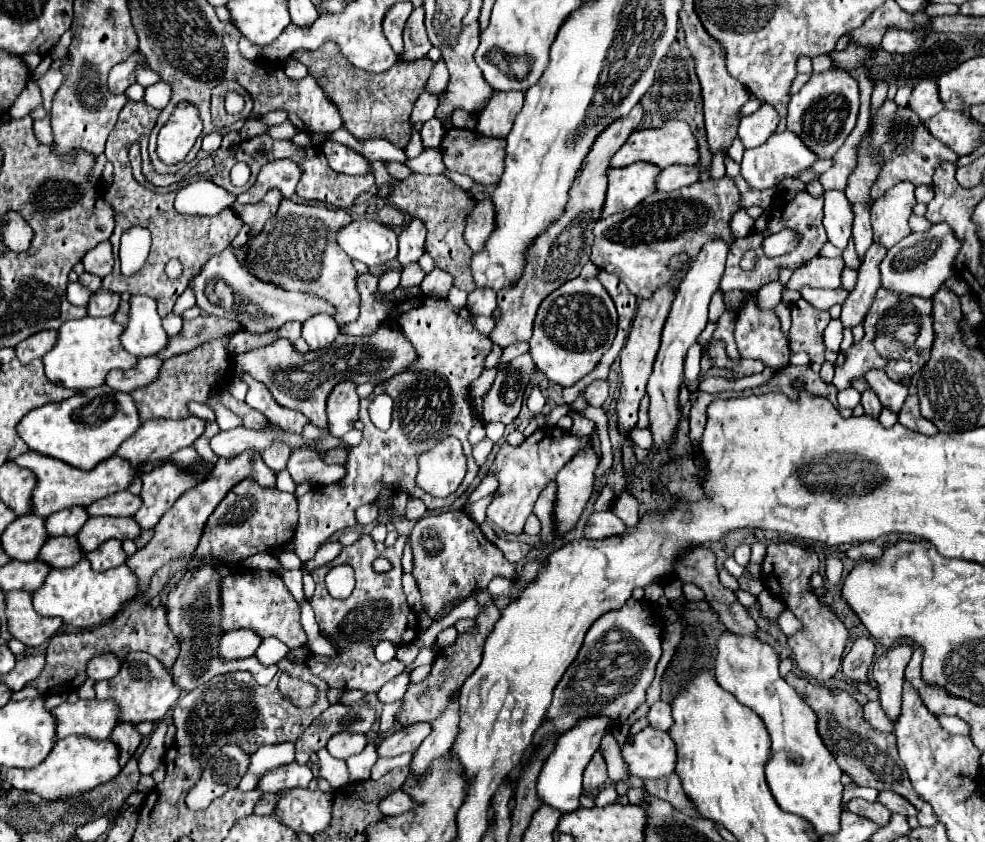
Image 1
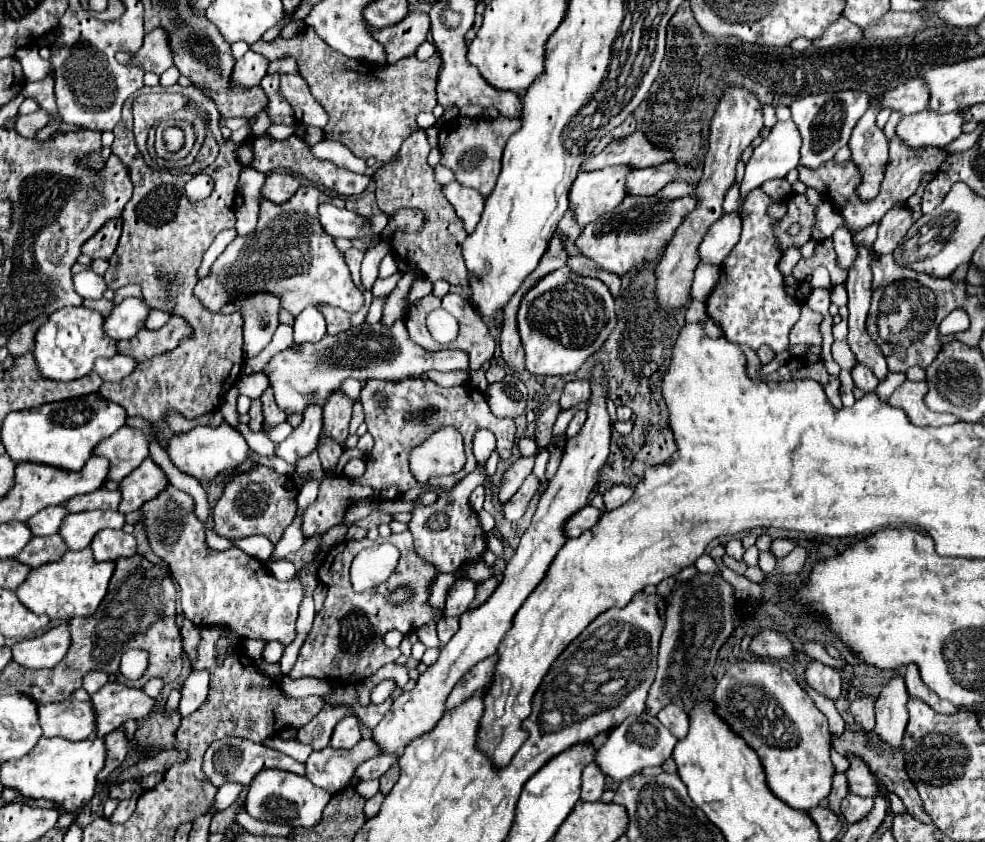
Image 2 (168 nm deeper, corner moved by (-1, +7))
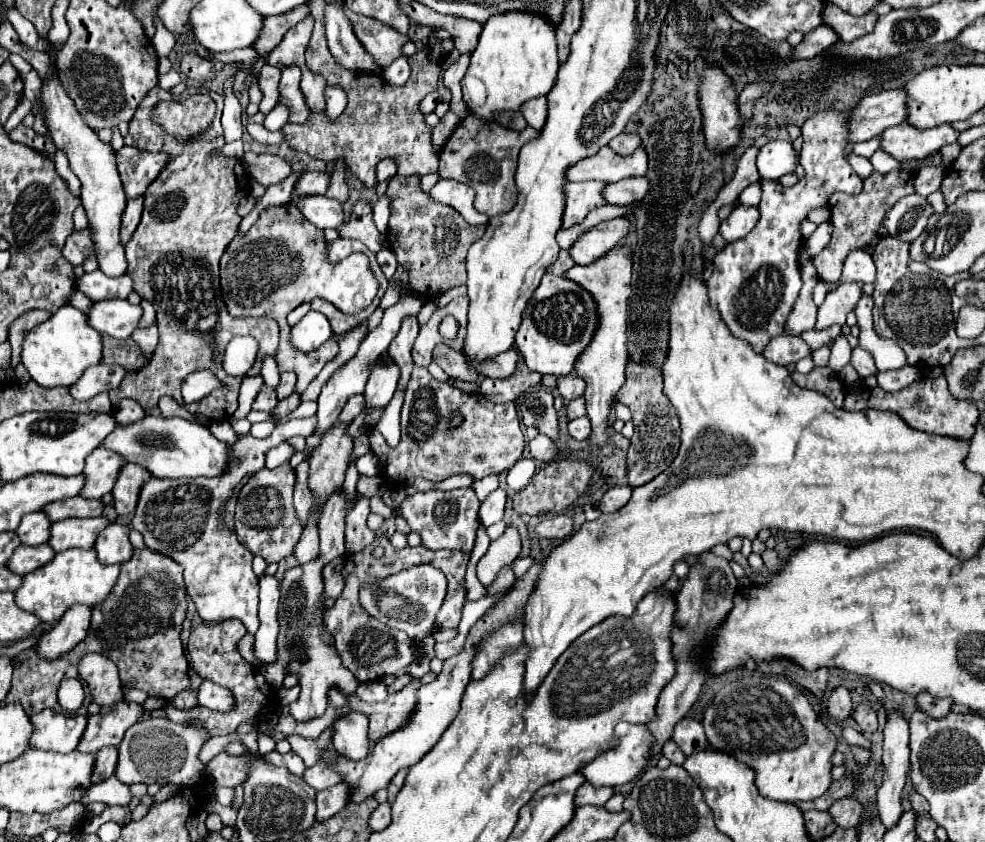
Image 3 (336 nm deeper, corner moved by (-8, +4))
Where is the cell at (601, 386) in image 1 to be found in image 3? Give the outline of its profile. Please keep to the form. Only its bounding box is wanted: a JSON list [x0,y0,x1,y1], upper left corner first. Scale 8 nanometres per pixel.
[557,374,585,402]

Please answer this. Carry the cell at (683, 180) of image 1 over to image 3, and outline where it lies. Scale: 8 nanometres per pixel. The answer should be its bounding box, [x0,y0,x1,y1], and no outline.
[603,178,649,206]

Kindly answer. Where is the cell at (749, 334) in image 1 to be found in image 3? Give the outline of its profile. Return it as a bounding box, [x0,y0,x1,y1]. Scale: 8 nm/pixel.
[707,110,863,352]

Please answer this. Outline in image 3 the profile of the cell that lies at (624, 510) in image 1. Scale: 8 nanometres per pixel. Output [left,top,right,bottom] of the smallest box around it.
[599,486,631,514]

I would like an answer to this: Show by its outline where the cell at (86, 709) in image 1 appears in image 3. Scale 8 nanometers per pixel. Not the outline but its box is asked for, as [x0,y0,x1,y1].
[29,710,87,754]

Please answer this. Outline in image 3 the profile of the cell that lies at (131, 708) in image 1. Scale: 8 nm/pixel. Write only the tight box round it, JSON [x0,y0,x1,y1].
[77,702,143,754]

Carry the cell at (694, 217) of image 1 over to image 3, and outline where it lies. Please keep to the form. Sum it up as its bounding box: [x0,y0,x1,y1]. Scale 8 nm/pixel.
[569,218,629,264]

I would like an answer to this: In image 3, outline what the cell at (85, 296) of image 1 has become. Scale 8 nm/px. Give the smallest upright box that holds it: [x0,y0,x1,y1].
[77,270,133,302]

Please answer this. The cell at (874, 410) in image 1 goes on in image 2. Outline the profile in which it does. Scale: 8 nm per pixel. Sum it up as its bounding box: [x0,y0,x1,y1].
[852,365,878,393]

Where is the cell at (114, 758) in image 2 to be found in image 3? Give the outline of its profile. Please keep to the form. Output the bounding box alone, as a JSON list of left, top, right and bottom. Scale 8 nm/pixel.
[93,746,117,784]

